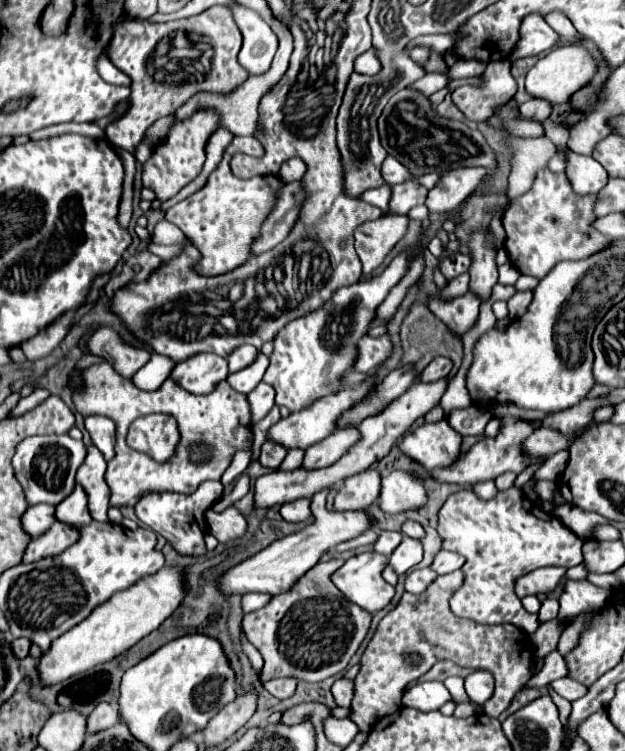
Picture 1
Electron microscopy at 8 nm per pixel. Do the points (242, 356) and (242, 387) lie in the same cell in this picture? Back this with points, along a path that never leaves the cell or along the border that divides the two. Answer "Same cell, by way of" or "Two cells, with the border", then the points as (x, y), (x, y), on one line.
Two cells, with the border (230, 374), (236, 373), (237, 371), (240, 371), (241, 369), (247, 367), (247, 365), (253, 363), (253, 361), (257, 358), (257, 355), (260, 353)

